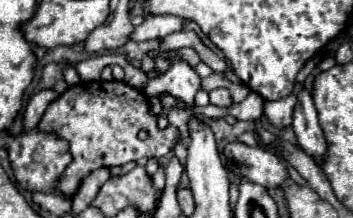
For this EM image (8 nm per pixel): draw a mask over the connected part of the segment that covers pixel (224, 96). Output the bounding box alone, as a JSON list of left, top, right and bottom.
[210,89,232,107]

